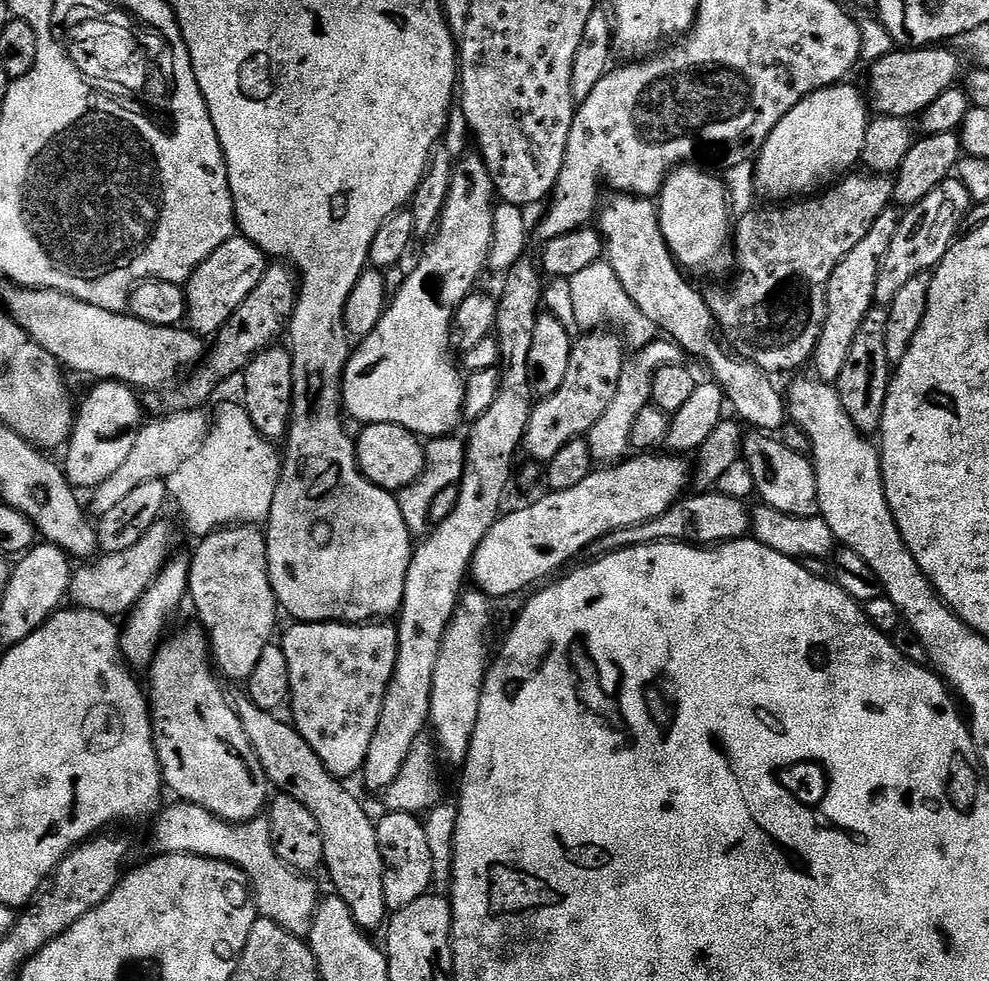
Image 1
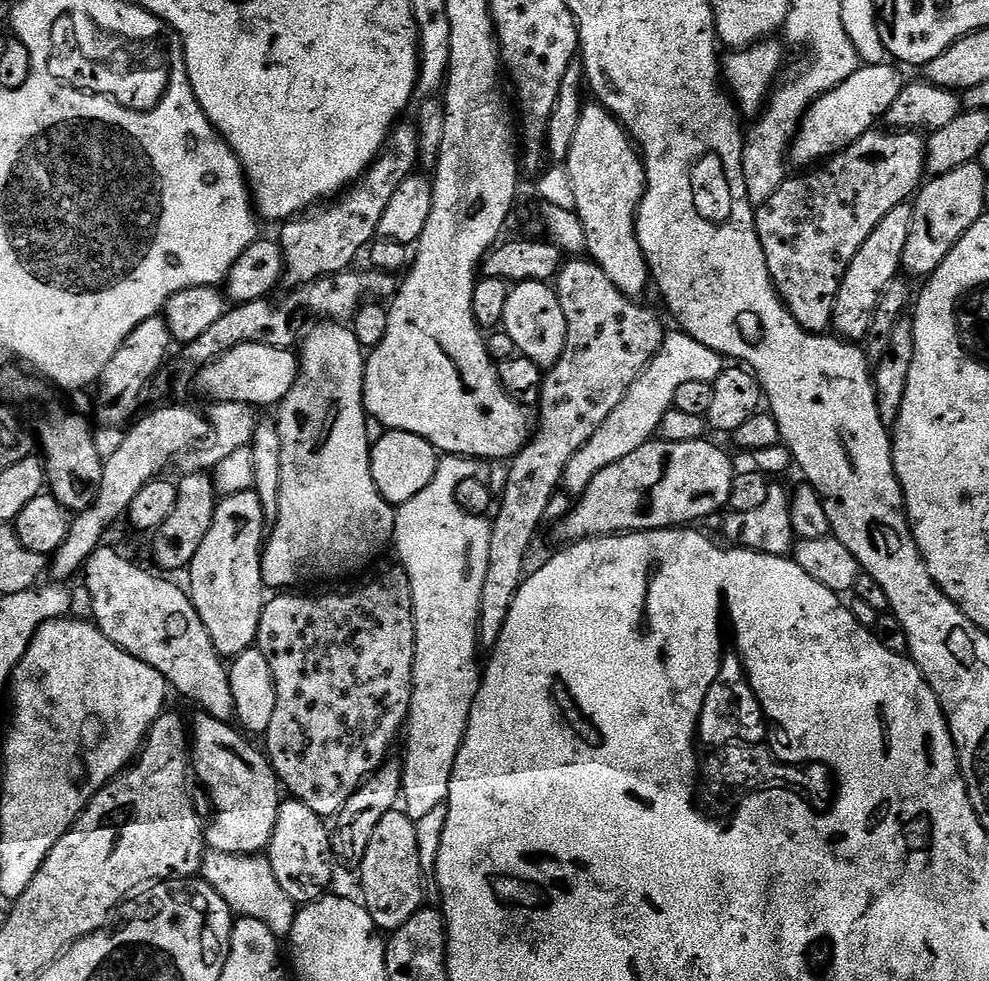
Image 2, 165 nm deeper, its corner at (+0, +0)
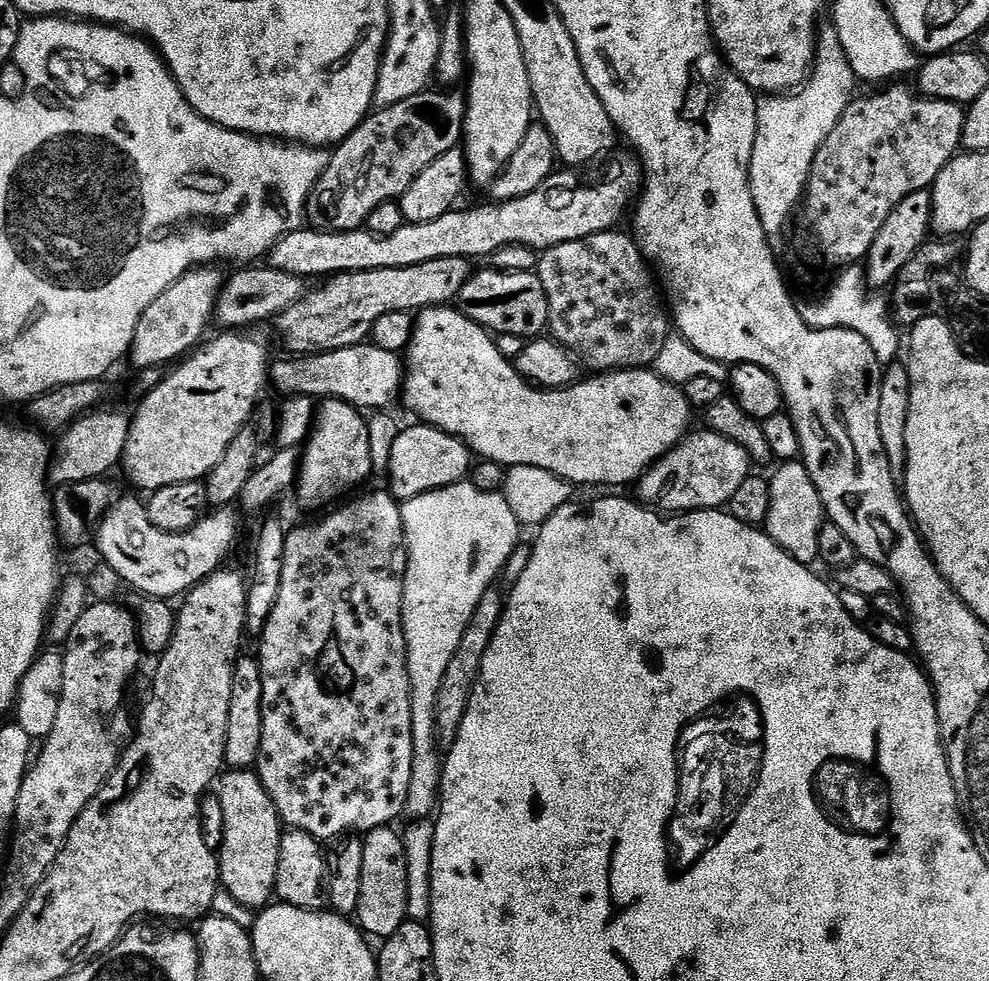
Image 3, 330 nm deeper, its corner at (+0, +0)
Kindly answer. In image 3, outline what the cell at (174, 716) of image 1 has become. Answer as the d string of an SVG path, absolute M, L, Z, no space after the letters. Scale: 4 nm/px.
M228 770L219 777L220 812L224 815L224 845L218 848L220 883L238 903L260 910L273 899L278 874L282 821L270 794L252 770Z

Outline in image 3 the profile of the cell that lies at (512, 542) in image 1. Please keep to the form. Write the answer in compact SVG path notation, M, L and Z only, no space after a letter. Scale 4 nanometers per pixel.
M695 432L685 436L640 477L634 488L639 503L661 514L683 514L720 510L734 498L738 486L750 474L746 450L738 442L730 442L713 432Z

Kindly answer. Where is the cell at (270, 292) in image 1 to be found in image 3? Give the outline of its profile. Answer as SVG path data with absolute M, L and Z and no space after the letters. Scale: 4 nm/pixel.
M425 90L414 98L394 102L394 106L377 107L364 117L363 122L348 137L340 141L328 157L326 170L308 196L306 216L313 229L334 232L355 232L363 229L376 207L399 201L406 194L406 190L410 190L410 182L414 182L414 178L418 178L418 174L422 174L422 170L426 170L430 162L461 143L464 135L465 93L460 90L435 91Z

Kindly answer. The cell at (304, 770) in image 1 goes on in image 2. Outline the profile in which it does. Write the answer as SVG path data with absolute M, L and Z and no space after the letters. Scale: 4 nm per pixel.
M101 546L95 548L82 569L84 588L88 591L88 604L92 607L91 619L97 628L114 642L126 654L146 662L146 666L154 666L162 678L173 689L182 695L201 704L203 711L215 720L232 724L236 719L234 714L233 695L230 694L230 680L225 661L218 654L214 642L210 642L210 634L206 634L206 626L202 626L202 618L198 618L198 610L194 610L192 597L183 587L175 584L175 579L155 571L147 572L136 564L131 564L124 556L119 556L112 548Z

